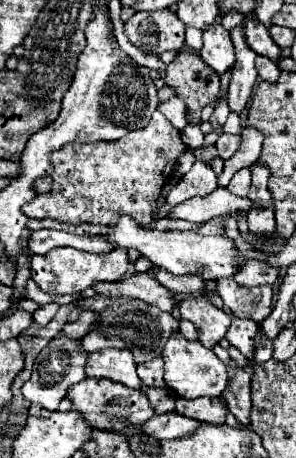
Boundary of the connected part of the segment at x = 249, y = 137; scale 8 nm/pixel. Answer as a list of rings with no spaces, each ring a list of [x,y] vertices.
[[[245,126],[241,132],[239,150],[233,154],[233,158],[225,160],[225,168],[219,176],[219,186],[227,186],[237,170],[251,168],[261,156],[261,144],[263,144],[263,134],[257,128]]]

